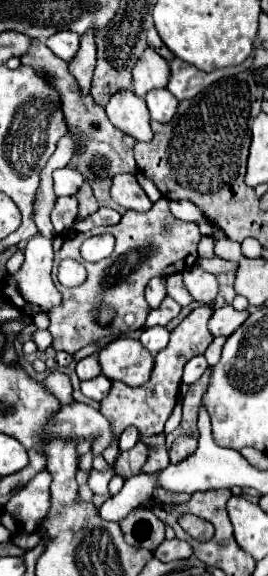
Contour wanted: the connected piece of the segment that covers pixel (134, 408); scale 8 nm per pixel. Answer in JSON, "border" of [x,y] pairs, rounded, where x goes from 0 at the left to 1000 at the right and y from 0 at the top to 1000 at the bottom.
{"border":[[[735,533],[728,540],[713,540],[660,568],[653,575],[638,578],[638,592],[623,599],[623,606],[593,609],[586,620],[578,620],[578,641],[571,641],[571,651],[563,658],[526,668],[526,672],[485,672],[451,661],[422,661],[414,670],[414,682],[399,686],[399,693],[377,696],[377,717],[384,724],[407,731],[414,738],[414,748],[429,755],[429,766],[422,766],[422,776],[392,780],[384,783],[384,797],[407,804],[407,814],[399,818],[340,818],[332,825],[332,845],[354,852],[354,856],[399,856],[399,842],[414,835],[414,828],[429,825],[422,818],[422,807],[437,800],[437,762],[444,762],[444,752],[459,752],[474,741],[511,741],[519,752],[534,755],[586,755],[586,752],[608,752],[608,741],[616,741],[616,731],[631,727],[660,693],[668,693],[668,668],[675,668],[675,651],[683,651],[683,637],[690,630],[743,616],[743,613],[765,613],[765,606],[780,602],[780,595],[795,592],[795,582],[787,575],[772,571],[772,557],[787,550],[795,536],[780,533]]]}

